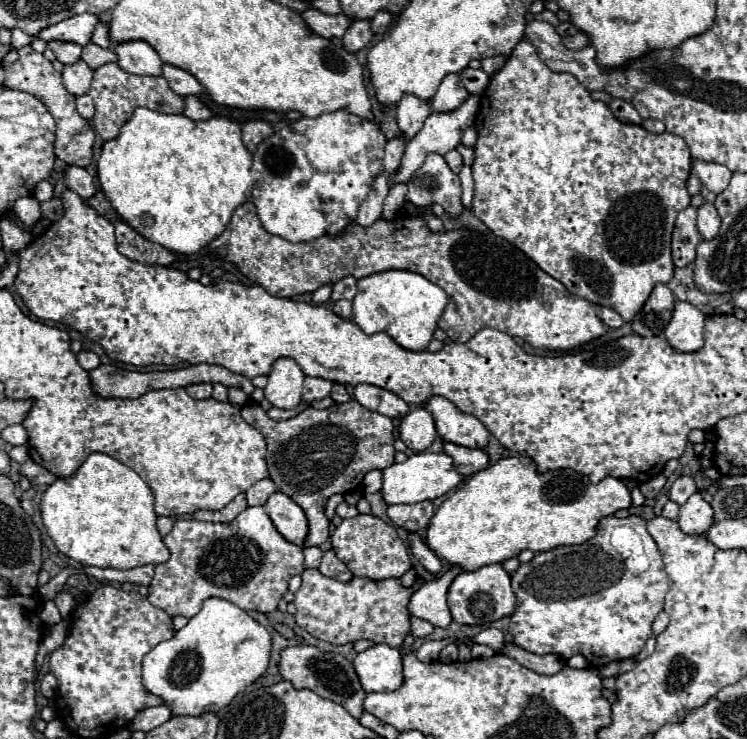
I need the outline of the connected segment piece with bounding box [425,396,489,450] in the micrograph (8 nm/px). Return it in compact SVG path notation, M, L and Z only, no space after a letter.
M433 396L425 406L437 424L437 434L445 442L453 442L465 448L479 448L485 450L489 444L487 428L473 416L463 414L441 396Z

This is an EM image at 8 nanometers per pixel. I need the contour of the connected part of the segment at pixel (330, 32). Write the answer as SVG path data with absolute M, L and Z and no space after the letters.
M313 6L303 10L301 16L303 16L305 24L309 26L311 34L317 34L317 36L323 36L323 38L341 38L345 34L347 26L351 24L351 20L345 14L329 16L329 14L319 12Z

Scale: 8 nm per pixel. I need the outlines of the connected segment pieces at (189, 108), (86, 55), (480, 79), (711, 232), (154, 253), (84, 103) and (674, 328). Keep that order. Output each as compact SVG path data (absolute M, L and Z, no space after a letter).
M187 96L185 98L185 108L183 108L183 114L187 116L187 118L191 118L191 120L207 120L207 118L211 118L213 114L211 114L211 110L199 100L199 98L195 98L195 96Z
M87 44L83 48L83 56L81 56L89 68L99 68L107 62L117 62L117 56L115 56L115 50L113 48L99 48L95 44Z
M465 68L461 72L461 80L465 84L465 88L471 92L471 94L483 94L487 84L489 84L489 76L479 68L479 70L473 70L473 68Z
M705 202L699 208L699 216L697 216L697 228L703 236L703 240L713 240L719 234L719 214L715 204Z
M117 222L115 224L115 234L117 234L117 246L119 252L125 254L127 258L141 262L141 264L159 264L159 266L169 266L175 256L167 248L143 238L139 232L135 232L129 224Z
M83 94L77 98L77 112L85 118L85 120L91 120L93 114L95 114L95 104L91 100L89 94Z
M677 300L673 316L663 334L675 350L695 352L703 346L703 320L705 316L697 306Z

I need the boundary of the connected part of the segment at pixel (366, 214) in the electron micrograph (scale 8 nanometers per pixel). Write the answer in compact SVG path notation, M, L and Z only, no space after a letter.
M379 174L373 182L371 192L367 194L367 198L363 200L363 204L359 206L359 214L355 218L357 224L361 226L371 226L375 220L381 218L381 208L383 208L383 200L389 192L389 176L387 174Z

